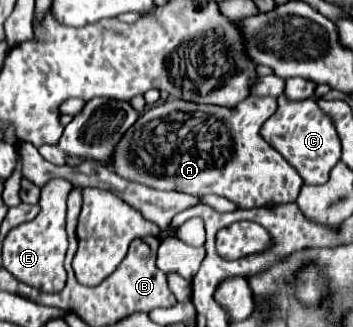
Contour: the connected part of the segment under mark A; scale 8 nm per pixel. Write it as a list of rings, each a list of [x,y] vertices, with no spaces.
[[[249,96],[235,108],[221,106],[201,106],[185,100],[171,98],[161,106],[151,106],[139,120],[125,132],[117,144],[113,170],[133,182],[141,182],[155,190],[177,190],[185,194],[217,194],[227,192],[227,200],[235,202],[239,208],[257,208],[267,204],[287,204],[295,202],[299,188],[303,184],[297,170],[261,136],[261,124],[275,112],[277,102],[271,96]]]

